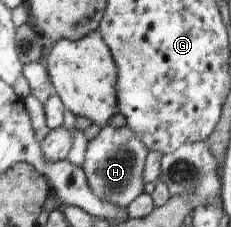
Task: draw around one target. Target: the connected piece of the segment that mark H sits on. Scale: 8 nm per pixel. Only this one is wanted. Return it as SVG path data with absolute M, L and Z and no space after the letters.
M109 124L104 126L98 135L88 142L81 163L91 192L102 201L119 208L127 208L130 202L143 192L143 171L148 152L147 147L127 125L119 128Z

